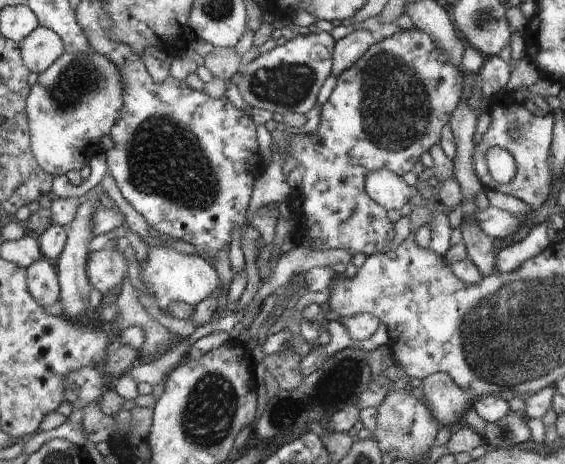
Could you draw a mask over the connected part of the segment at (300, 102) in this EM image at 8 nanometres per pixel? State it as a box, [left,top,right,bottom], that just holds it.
[236,29,335,114]

